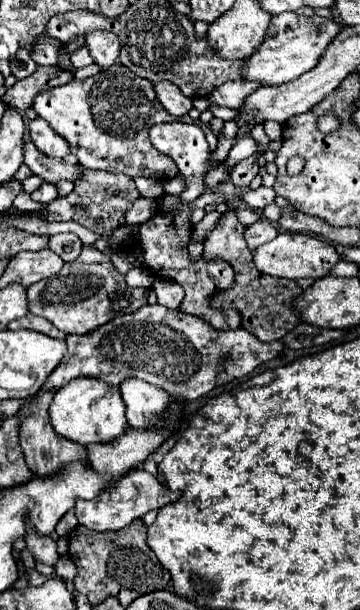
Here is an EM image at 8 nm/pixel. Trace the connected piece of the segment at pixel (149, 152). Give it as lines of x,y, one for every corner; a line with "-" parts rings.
113,64
111,68
105,68
87,80
73,80
71,84
65,84
65,88
41,92
35,98
33,110
47,120
61,138
67,140
71,154
77,156
83,168
127,174
133,180
137,176
169,180
177,174
177,164
169,156
163,156
159,150
155,150
149,142
149,128
155,124
171,120
197,124
205,132
209,150
215,152
217,148
217,136
209,124
201,124
201,120
191,120
189,116
175,118
167,114
155,96
153,84
141,76
135,76
135,72
123,68
121,64

